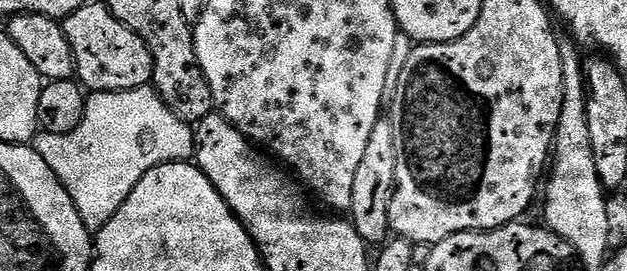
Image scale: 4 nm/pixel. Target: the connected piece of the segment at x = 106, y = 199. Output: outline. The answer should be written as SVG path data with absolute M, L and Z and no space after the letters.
M147 85L127 91L96 91L87 94L84 117L76 129L59 135L42 131L32 140L34 151L40 153L44 161L48 161L48 169L52 169L64 189L68 189L68 197L72 197L76 213L80 213L84 225L92 233L97 233L113 217L116 209L124 205L128 193L136 189L144 173L165 163L187 162L194 154L194 127L180 118L170 108L170 104L162 100L161 94L152 88Z

